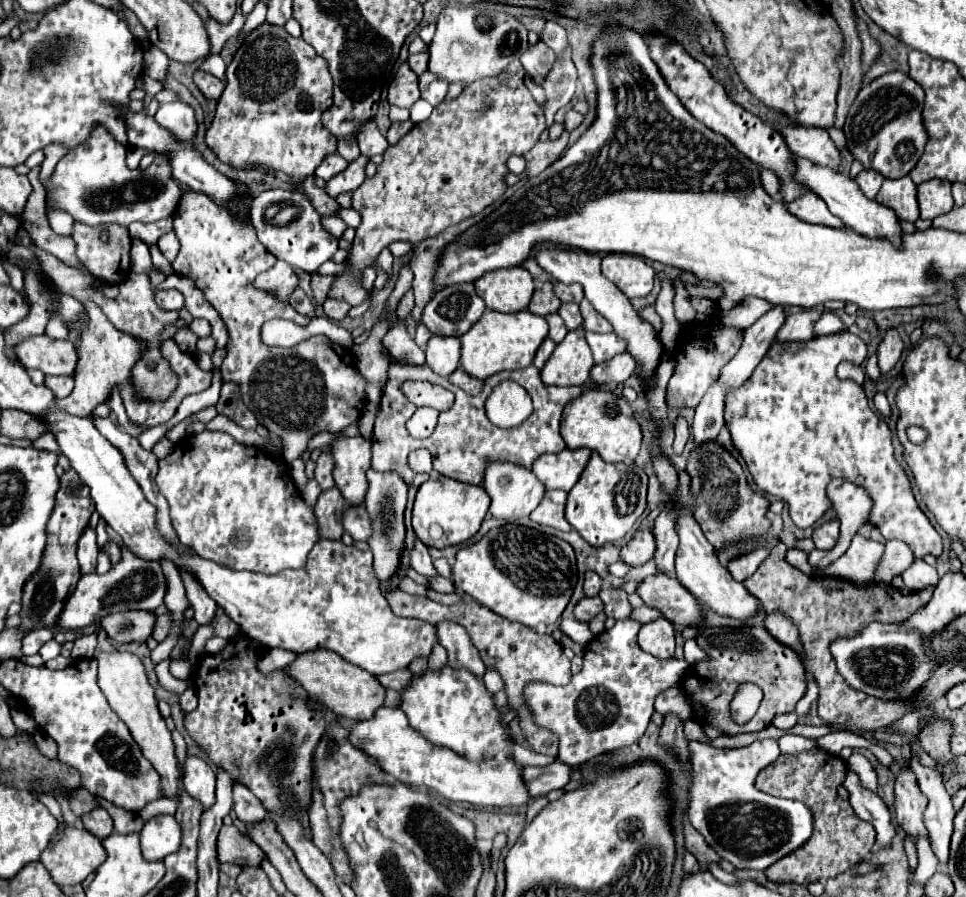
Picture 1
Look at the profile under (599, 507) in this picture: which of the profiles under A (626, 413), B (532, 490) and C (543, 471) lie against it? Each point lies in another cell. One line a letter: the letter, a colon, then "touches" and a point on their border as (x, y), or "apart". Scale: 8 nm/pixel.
A: touches (611, 462)
B: apart
C: touches (581, 473)

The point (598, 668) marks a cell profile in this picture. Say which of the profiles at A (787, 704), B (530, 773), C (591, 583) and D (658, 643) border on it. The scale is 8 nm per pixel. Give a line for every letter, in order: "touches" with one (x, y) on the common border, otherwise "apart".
A: touches (683, 675)
B: touches (565, 763)
C: apart
D: touches (648, 652)

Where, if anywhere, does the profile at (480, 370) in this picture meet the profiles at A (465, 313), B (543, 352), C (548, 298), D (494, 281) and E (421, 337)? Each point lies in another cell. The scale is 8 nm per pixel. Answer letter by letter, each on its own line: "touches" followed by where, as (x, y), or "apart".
A: touches (473, 323)
B: touches (537, 349)
C: touches (535, 313)
D: touches (505, 312)
E: apart

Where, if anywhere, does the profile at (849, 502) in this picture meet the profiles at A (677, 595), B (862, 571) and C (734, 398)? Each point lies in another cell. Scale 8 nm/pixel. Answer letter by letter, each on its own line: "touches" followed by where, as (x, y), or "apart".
A: apart
B: touches (842, 554)
C: touches (855, 484)

